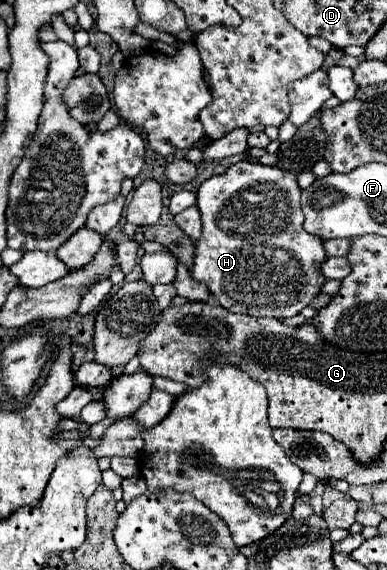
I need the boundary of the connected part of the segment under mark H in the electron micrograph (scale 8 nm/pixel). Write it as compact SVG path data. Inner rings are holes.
M241 161L233 167L229 167L223 175L215 175L207 181L203 181L203 185L197 191L197 207L201 211L201 219L203 219L203 235L199 237L199 241L195 243L195 265L193 265L193 277L201 283L207 285L207 289L211 291L211 295L219 301L221 307L225 307L231 313L245 313L245 315L253 315L253 317L275 317L275 319L285 319L285 317L293 317L297 315L303 307L307 307L311 303L311 299L319 293L325 277L321 273L321 281L319 281L319 267L321 263L327 259L325 251L323 251L323 241L315 235L309 235L303 229L303 213L301 213L301 205L299 205L299 197L301 197L301 189L295 181L295 175L291 171L281 171L277 167L267 167L267 165L259 165L259 163L251 163L251 161ZM261 233L265 235L265 243L257 245L257 237Z

